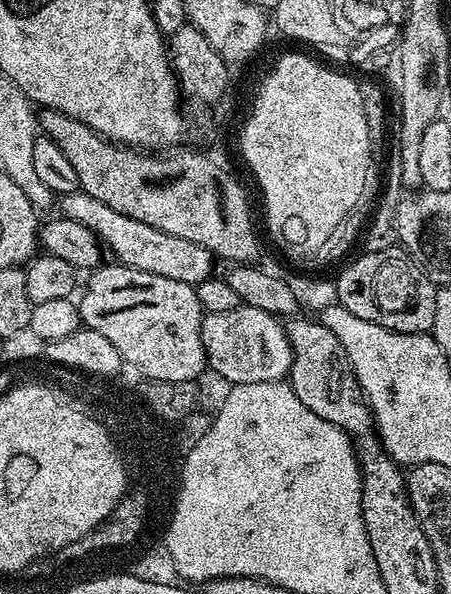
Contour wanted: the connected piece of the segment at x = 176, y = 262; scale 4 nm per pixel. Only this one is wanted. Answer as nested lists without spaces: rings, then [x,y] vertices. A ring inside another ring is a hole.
[[[83,191],[63,194],[59,198],[59,205],[59,212],[63,216],[74,219],[74,223],[82,223],[82,227],[90,227],[90,231],[99,237],[101,246],[107,252],[109,249],[121,265],[129,265],[138,271],[150,271],[150,275],[162,275],[162,279],[178,279],[178,283],[194,286],[213,276],[214,254],[198,243],[190,243],[190,239],[178,239],[178,235],[166,235],[166,231],[158,231],[158,227],[150,227],[150,223],[130,219],[130,215],[122,215],[122,211],[106,207],[106,203],[98,203],[98,199]]]

